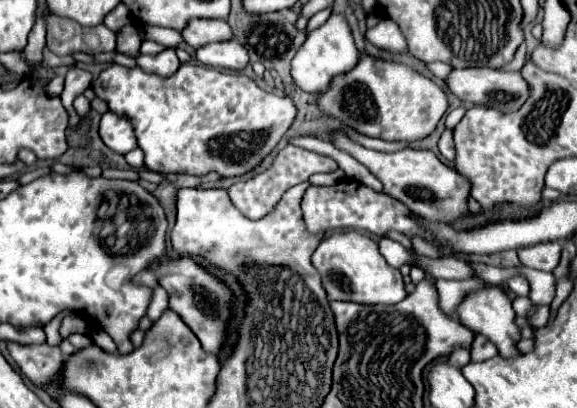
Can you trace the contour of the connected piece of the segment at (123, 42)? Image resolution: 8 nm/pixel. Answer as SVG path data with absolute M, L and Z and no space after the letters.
M125 26L117 32L117 52L137 58L139 46L141 46L141 38L133 26Z

